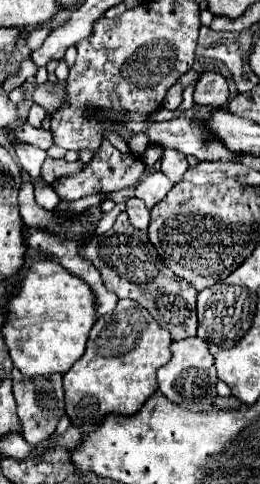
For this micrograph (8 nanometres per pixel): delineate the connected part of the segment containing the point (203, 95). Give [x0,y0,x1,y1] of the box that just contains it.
[194,73,230,107]

